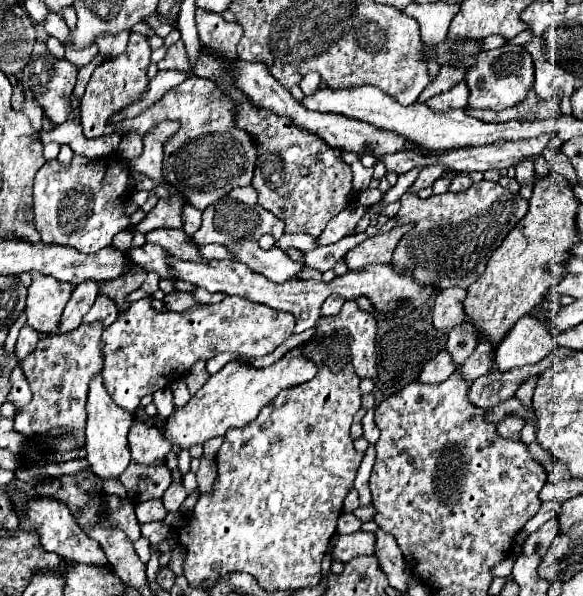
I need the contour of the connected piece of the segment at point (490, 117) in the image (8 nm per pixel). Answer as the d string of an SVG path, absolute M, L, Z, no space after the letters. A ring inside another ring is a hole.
M529 91L527 99L511 109L503 109L503 111L491 111L491 109L473 109L469 105L463 107L463 111L471 117L477 117L481 121L489 121L489 123L499 123L499 121L511 121L511 119L523 119L523 121L531 121L531 119L555 119L561 115L559 111L559 99L549 99L549 101L541 101L533 91Z

